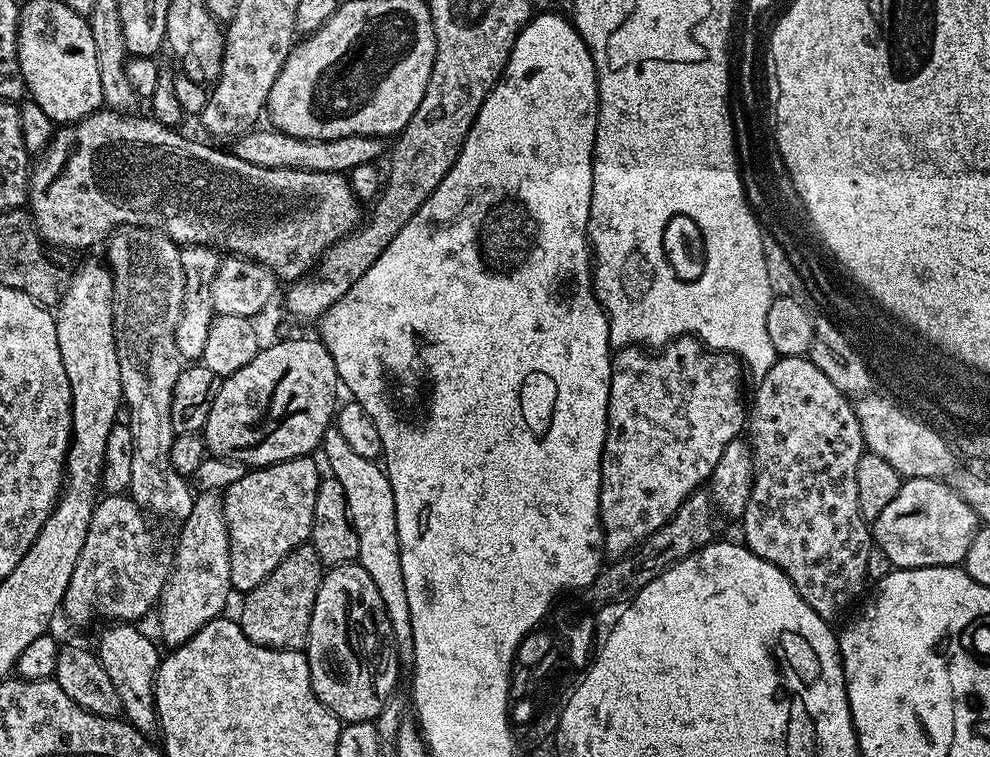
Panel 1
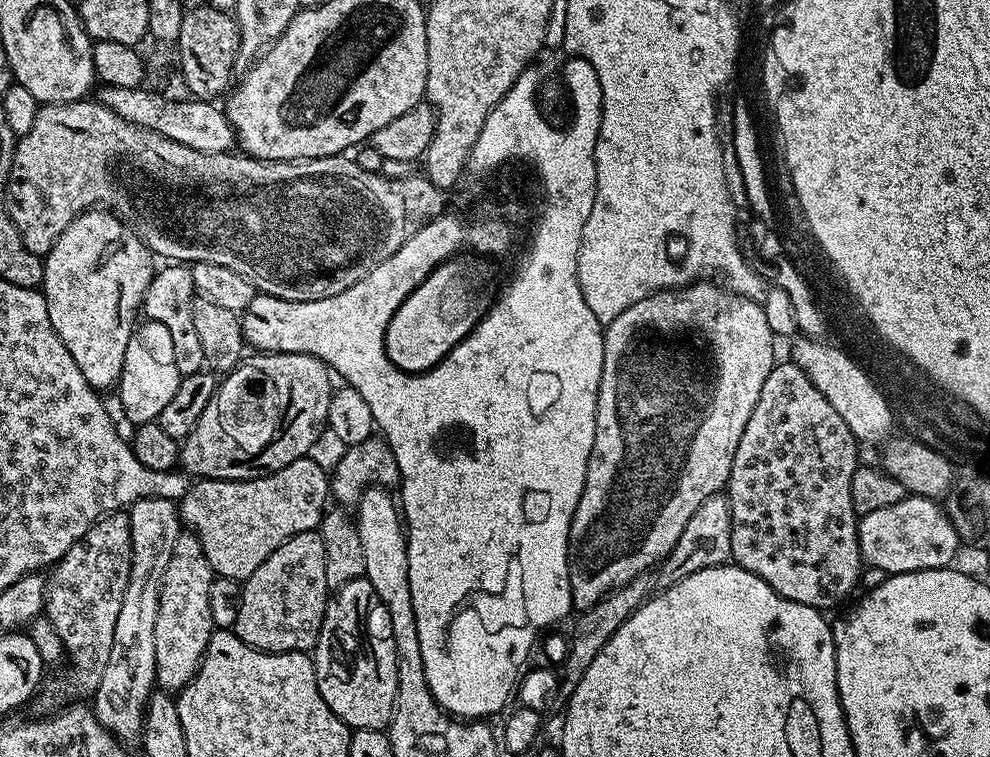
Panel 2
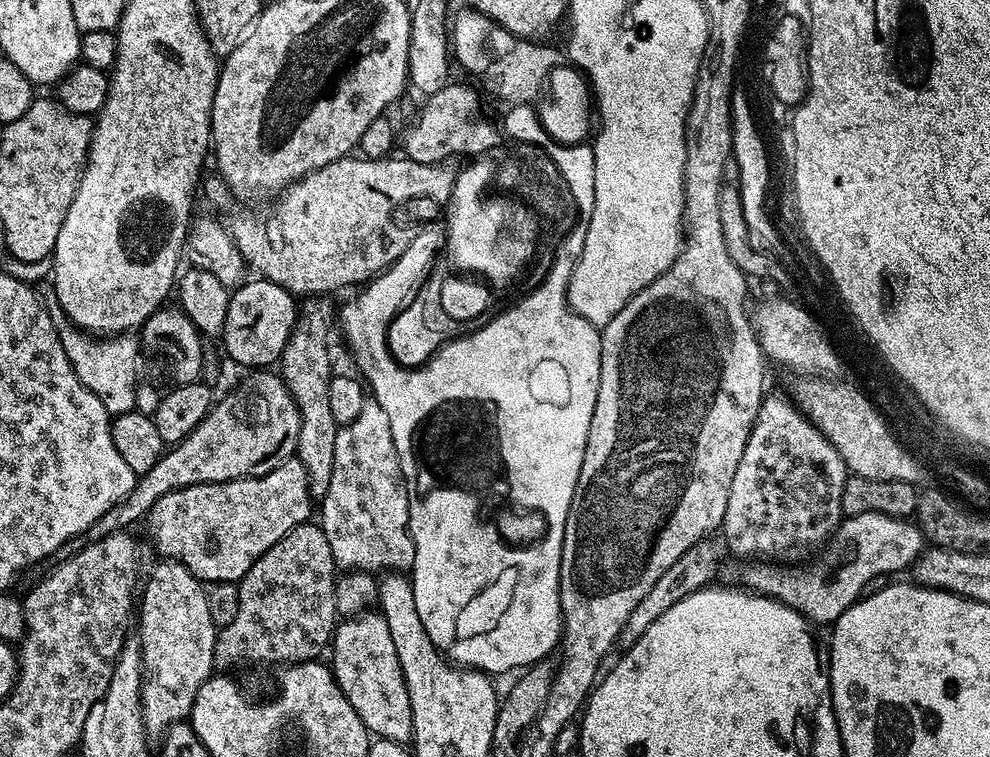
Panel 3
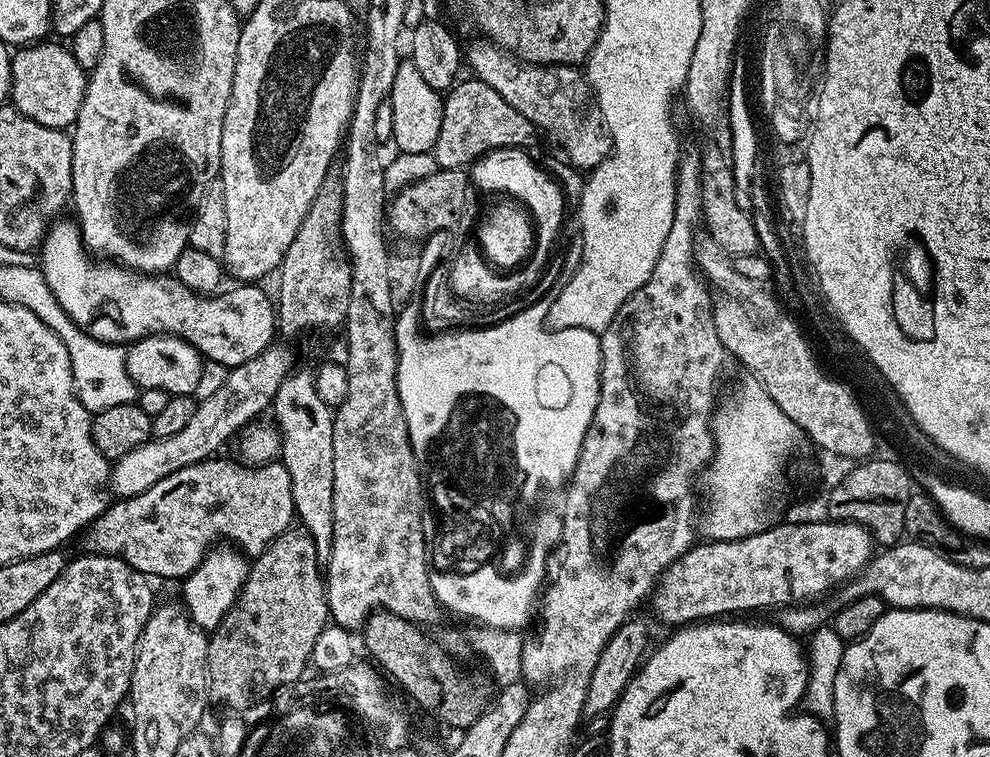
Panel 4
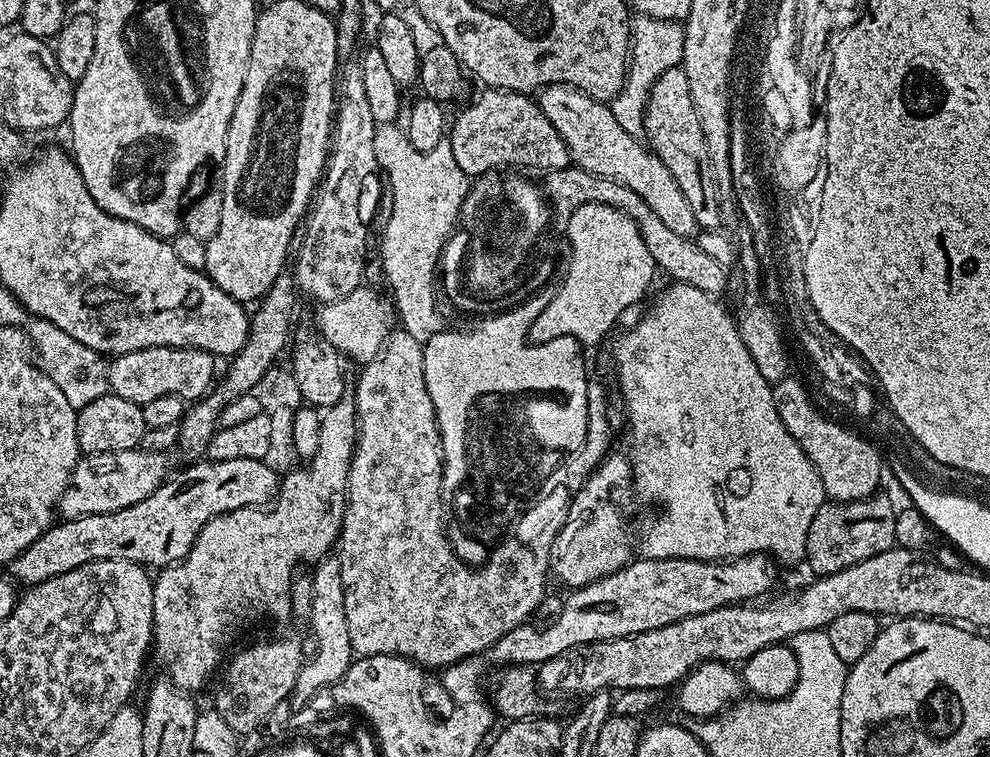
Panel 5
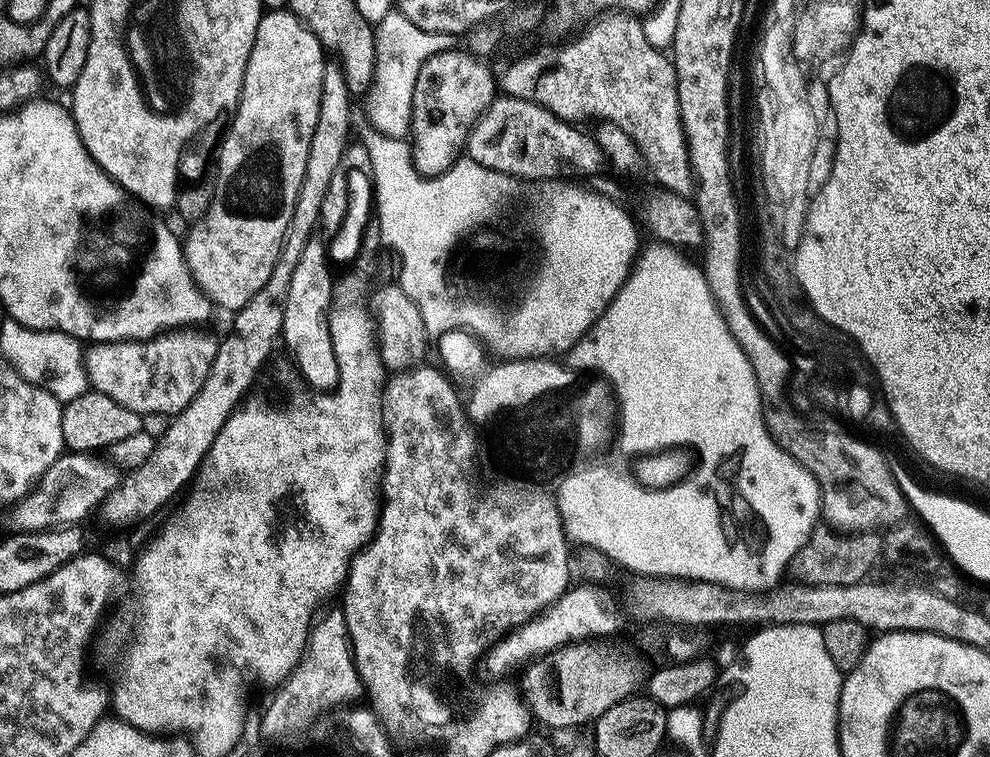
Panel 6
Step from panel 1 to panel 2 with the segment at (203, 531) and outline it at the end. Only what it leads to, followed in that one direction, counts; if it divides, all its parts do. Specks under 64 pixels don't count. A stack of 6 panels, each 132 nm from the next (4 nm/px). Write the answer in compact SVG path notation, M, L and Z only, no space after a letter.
M187 530L181 531L178 542L174 542L174 554L170 554L170 566L162 578L162 590L158 602L158 622L154 626L154 662L156 663L156 683L169 694L179 693L194 678L200 668L200 659L214 631L212 625L212 580L214 573L198 538Z

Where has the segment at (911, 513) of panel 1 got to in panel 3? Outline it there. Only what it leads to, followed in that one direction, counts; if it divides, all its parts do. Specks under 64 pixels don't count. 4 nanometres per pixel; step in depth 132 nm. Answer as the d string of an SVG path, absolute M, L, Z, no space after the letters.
M873 512L870 514L858 514L857 516L844 516L843 519L841 519L840 525L836 527L836 533L833 534L829 540L827 540L823 548L819 549L818 555L815 558L809 559L807 563L805 563L809 563L805 566L805 568L796 568L800 566L793 566L788 562L744 562L739 565L741 567L741 581L739 580L739 583L743 585L747 591L756 593L757 596L770 596L773 600L777 600L786 606L790 606L795 612L800 612L803 614L803 616L813 625L825 624L825 626L831 626L835 624L837 618L840 617L841 614L851 606L851 604L856 603L856 601L860 599L863 587L866 585L866 582L870 581L870 578L877 577L879 575L891 577L894 572L900 572L903 570L903 568L904 571L911 569L912 565L916 563L916 559L918 559L923 553L925 547L926 541L923 532L920 531L920 527L918 527L918 525L915 524L911 519L905 518L899 520L893 516L887 516L886 514L874 514Z

